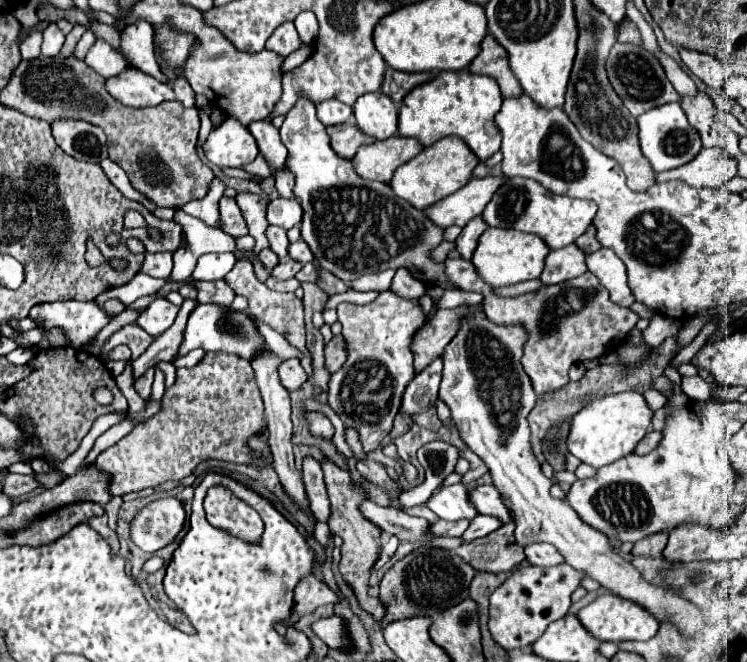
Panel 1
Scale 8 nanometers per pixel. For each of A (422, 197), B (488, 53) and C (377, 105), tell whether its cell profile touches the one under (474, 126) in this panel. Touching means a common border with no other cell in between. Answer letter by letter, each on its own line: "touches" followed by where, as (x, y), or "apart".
A: touches (460, 139)
B: touches (490, 77)
C: touches (397, 119)

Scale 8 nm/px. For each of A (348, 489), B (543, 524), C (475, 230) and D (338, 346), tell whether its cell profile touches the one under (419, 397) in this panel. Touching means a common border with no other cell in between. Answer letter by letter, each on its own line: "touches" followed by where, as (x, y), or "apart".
A: apart
B: touches (441, 375)
C: apart
D: apart

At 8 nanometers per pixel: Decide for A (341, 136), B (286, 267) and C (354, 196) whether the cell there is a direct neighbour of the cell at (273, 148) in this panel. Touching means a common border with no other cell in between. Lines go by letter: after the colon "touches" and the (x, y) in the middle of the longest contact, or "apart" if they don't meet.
A: apart
B: apart
C: touches (284, 146)

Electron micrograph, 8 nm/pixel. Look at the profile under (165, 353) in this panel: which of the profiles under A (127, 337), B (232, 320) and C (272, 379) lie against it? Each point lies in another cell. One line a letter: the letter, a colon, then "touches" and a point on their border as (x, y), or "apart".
A: touches (145, 349)
B: touches (184, 329)
C: apart

